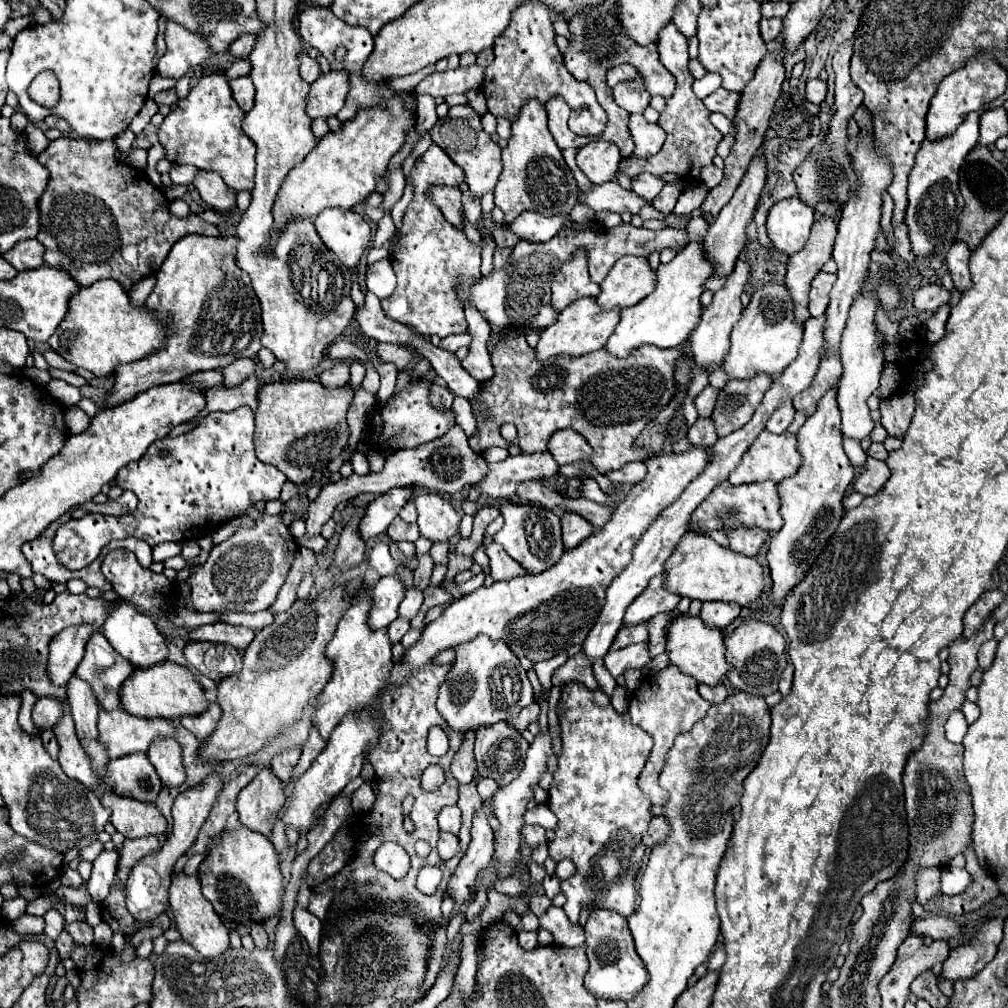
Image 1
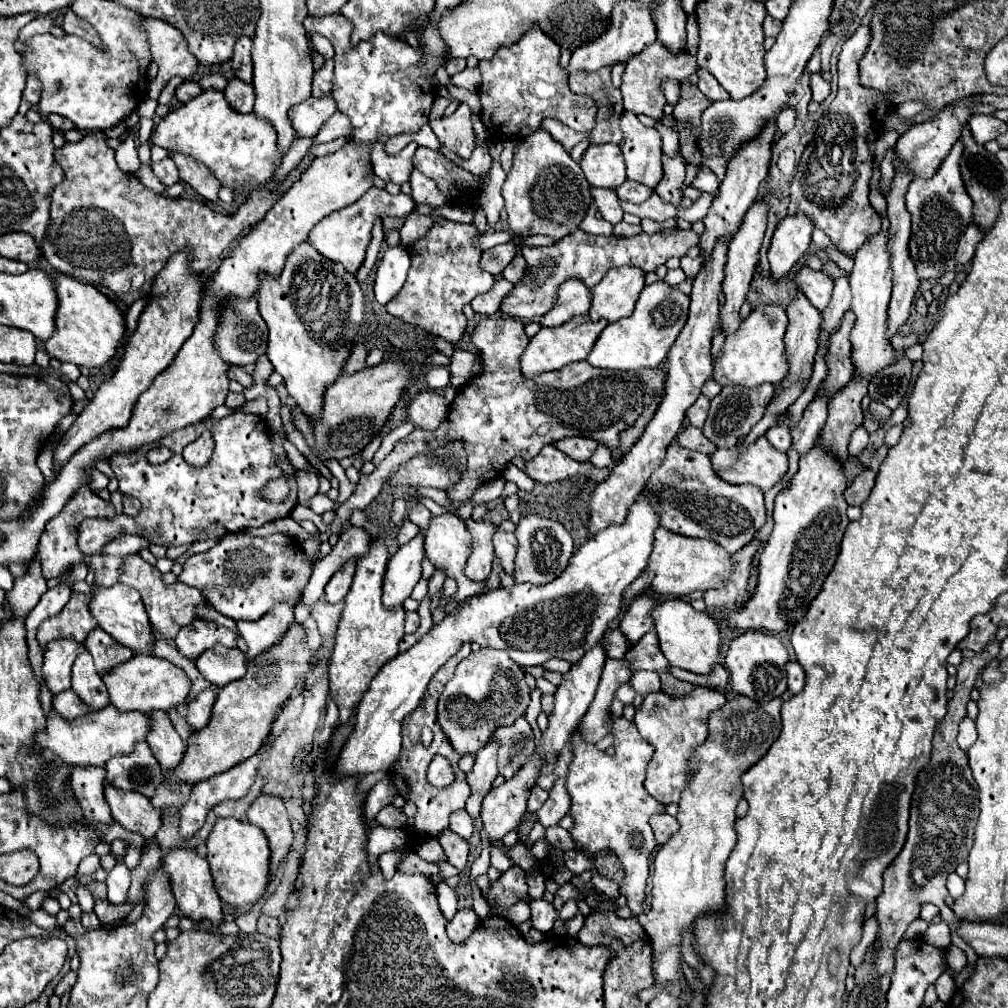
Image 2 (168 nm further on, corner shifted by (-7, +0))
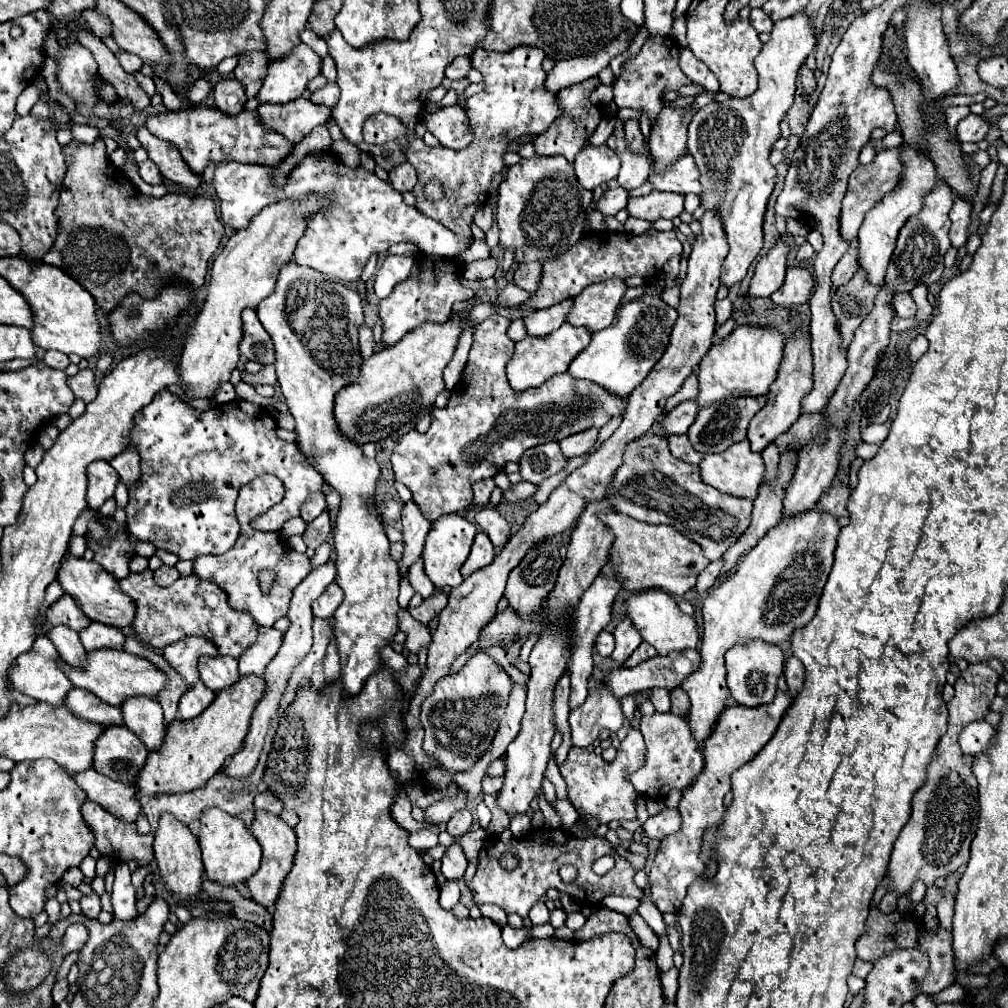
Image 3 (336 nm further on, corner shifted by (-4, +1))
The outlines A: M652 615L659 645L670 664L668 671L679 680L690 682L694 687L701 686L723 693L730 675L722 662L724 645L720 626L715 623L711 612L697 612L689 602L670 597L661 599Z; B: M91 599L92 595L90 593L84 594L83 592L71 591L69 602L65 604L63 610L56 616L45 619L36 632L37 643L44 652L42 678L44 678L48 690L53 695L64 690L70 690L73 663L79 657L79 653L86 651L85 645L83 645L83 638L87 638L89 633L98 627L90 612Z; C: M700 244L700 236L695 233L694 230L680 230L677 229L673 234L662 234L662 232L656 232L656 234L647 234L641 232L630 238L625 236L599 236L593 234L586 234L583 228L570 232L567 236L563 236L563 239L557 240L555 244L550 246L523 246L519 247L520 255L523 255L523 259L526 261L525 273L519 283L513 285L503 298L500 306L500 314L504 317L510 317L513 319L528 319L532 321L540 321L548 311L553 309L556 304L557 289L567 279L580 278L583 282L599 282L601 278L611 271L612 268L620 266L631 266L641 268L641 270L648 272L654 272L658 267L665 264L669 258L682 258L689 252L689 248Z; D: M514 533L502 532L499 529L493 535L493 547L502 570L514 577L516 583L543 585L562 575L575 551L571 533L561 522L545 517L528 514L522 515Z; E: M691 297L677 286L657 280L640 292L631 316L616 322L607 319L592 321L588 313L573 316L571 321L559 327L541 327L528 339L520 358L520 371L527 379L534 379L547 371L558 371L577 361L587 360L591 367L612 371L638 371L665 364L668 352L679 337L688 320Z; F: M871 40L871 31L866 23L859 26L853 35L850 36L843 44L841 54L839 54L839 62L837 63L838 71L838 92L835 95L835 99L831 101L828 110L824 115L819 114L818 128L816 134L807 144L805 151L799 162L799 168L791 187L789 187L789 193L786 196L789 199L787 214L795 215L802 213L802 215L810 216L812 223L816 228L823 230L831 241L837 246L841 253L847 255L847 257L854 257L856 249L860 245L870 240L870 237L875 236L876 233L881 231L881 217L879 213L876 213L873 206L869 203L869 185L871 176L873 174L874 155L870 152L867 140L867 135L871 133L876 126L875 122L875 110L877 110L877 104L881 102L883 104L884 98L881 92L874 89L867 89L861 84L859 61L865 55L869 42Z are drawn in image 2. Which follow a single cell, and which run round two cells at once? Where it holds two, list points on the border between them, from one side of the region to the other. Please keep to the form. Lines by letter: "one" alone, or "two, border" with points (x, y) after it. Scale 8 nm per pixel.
A: two, border (721, 662), (706, 674), (695, 673), (673, 665), (670, 666)
B: two, border (82, 639), (71, 636), (52, 639), (46, 645), (44, 653)
C: one
D: two, border (514, 532), (517, 540), (513, 561), (514, 576)
E: two, border (610, 322), (594, 342), (586, 359)
F: one

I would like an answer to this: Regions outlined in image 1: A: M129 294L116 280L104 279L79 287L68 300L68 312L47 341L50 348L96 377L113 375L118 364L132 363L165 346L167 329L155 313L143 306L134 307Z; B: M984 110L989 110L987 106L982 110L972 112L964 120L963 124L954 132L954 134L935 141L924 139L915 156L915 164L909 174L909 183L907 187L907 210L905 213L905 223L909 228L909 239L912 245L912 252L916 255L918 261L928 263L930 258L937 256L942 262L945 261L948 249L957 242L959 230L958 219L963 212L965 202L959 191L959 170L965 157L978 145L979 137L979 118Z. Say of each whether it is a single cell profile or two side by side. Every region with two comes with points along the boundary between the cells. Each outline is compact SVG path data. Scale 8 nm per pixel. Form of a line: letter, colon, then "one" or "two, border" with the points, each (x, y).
A: one
B: one

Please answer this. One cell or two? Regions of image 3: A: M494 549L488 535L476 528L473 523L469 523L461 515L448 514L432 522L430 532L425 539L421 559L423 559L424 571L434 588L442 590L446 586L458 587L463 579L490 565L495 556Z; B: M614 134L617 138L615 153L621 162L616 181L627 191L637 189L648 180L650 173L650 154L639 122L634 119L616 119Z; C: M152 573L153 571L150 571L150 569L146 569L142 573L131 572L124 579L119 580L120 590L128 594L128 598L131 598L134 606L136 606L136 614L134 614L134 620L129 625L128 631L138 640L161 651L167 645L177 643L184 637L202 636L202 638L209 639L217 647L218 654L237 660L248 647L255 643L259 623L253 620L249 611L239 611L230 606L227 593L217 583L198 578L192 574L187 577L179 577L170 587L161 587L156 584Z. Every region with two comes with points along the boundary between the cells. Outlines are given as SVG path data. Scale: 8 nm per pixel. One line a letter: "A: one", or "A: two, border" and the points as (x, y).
A: two, border (478, 529), (475, 532), (469, 553), (460, 567), (460, 574), (463, 578)
B: two, border (623, 121), (622, 131), (627, 146), (633, 151), (647, 152)
C: one

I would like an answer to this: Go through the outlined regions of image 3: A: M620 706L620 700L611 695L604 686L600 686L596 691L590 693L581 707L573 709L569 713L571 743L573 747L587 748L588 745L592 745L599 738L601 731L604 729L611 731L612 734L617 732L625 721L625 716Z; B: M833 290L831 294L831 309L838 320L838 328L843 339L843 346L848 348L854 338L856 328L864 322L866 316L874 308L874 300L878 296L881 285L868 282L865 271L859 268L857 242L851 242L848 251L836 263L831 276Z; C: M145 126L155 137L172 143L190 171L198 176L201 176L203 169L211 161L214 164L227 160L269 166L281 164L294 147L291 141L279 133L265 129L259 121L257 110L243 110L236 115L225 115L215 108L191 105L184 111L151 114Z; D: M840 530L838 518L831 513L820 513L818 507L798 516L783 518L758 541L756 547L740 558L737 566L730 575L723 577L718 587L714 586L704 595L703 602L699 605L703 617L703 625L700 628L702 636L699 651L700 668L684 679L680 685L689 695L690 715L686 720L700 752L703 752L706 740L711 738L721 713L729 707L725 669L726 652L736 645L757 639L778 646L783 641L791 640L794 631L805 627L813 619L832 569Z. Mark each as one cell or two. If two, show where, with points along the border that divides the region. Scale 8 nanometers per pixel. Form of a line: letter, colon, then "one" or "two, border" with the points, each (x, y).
A: one
B: two, border (858, 267), (851, 278), (833, 290)
C: one
D: one

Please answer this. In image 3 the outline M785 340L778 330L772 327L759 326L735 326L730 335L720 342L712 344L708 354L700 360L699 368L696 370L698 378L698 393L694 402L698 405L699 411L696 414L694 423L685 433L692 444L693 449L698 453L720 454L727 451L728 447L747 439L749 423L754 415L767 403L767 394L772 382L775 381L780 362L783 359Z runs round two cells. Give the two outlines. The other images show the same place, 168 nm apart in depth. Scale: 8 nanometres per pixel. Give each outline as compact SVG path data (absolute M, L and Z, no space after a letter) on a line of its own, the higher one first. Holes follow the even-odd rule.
M735 326L725 339L712 344L708 354L700 360L696 370L699 390L693 401L698 408L703 408L724 399L767 395L777 377L784 347L785 340L775 328Z
M767 395L758 397L734 397L714 403L709 407L699 408L696 414L694 423L688 428L685 433L692 444L693 449L698 453L706 454L720 454L727 451L728 447L747 439L747 432L749 423L754 415L762 409L767 403Z

